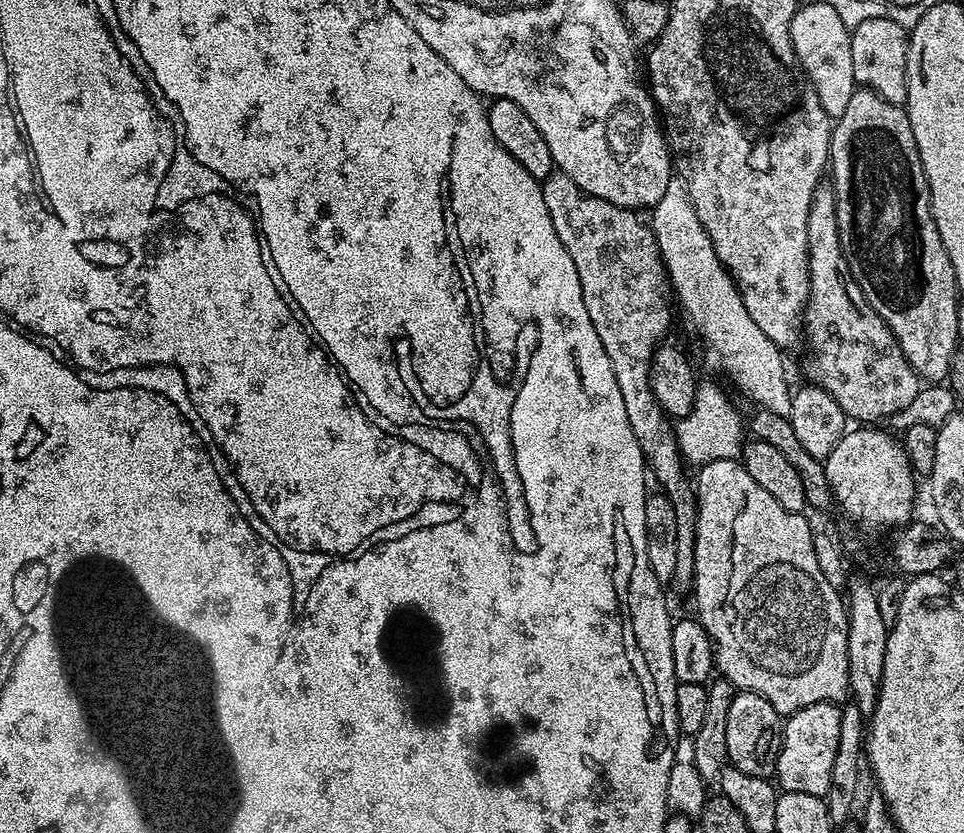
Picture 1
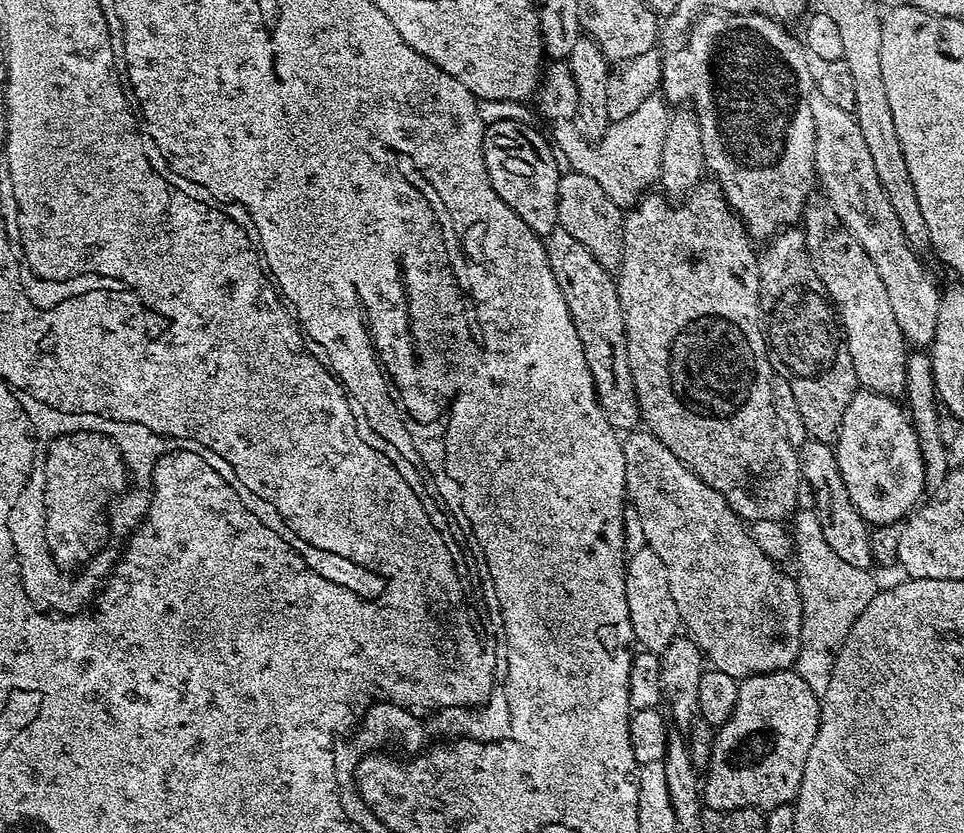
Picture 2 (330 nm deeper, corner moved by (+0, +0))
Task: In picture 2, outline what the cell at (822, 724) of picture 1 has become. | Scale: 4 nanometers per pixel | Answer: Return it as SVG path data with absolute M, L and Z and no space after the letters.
M795 670L763 672L739 681L738 702L734 714L717 731L714 750L702 780L705 805L716 814L739 808L771 810L783 804L792 804L800 795L802 774L810 758L810 746L820 729L821 697L806 682L802 682Z

